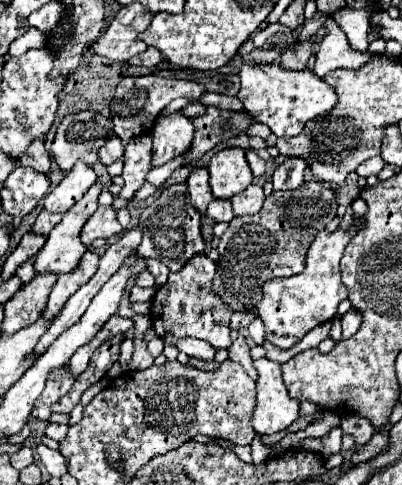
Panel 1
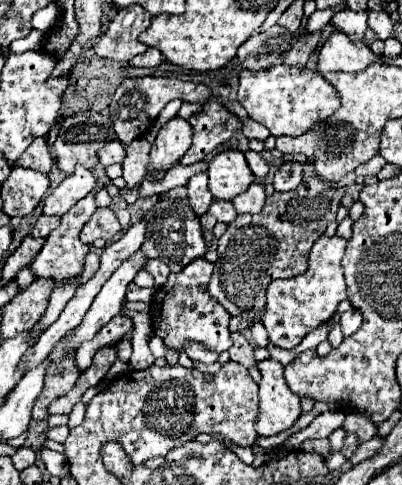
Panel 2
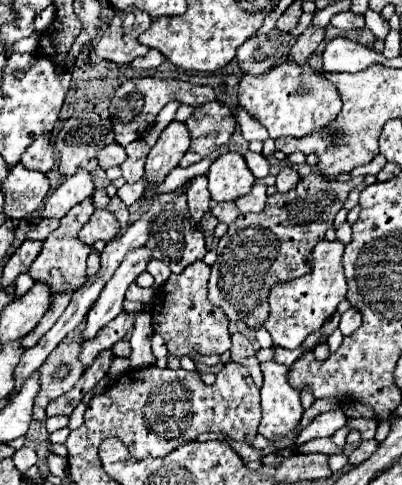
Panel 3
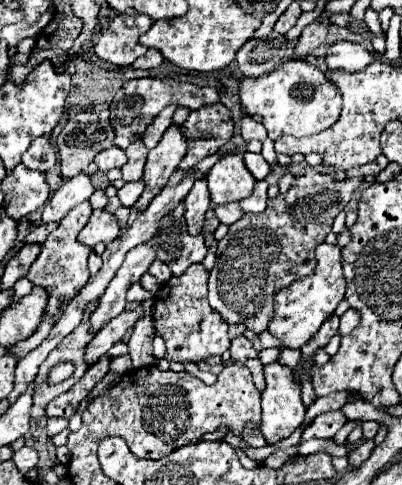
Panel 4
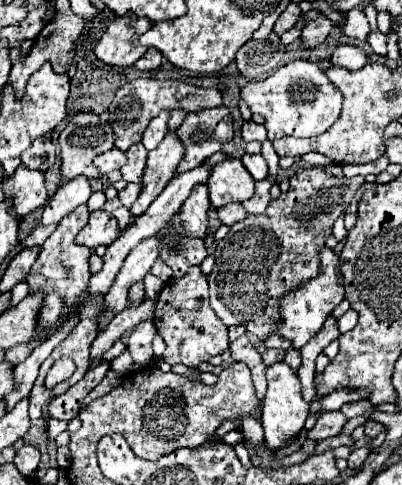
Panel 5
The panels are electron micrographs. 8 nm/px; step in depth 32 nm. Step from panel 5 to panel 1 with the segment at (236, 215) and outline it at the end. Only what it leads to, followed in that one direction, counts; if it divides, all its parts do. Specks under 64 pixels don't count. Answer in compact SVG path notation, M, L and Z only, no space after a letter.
M214 198L206 212L204 212L208 218L214 218L216 222L230 222L234 218L234 212L232 212L232 204L230 200L220 200L220 198Z

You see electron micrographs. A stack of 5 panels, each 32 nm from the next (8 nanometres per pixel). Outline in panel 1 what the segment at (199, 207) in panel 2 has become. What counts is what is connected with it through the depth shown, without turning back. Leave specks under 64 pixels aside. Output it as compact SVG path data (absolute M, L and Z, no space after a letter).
M192 168L190 176L186 180L188 184L188 192L190 192L190 202L192 206L204 214L208 202L214 198L210 192L210 184L208 184L210 176L208 176L208 168Z

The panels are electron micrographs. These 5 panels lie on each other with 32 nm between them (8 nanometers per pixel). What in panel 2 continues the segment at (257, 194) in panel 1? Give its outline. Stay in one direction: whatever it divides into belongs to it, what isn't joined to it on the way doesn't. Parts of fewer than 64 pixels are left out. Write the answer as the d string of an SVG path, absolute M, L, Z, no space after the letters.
M254 182L244 194L236 196L232 200L232 204L234 204L238 214L256 214L256 212L262 210L264 200L266 200L266 196L264 196L264 184Z

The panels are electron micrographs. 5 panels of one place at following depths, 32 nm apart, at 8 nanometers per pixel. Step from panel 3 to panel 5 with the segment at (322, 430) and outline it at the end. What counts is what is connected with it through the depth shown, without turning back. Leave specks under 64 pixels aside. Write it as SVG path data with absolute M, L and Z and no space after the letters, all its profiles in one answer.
M340 410L338 412L324 412L316 420L314 428L308 432L308 438L326 440L328 436L336 436L344 424L346 424L346 416Z

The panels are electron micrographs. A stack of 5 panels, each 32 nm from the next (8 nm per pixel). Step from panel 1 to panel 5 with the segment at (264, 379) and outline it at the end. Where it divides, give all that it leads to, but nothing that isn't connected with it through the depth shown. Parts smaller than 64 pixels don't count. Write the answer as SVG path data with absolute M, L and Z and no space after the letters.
M276 362L266 368L266 380L268 390L262 400L262 428L264 428L264 440L268 448L282 448L286 440L290 440L296 432L302 430L304 420L308 418L308 404L302 400L302 386L296 376L296 372L286 366L284 362Z

